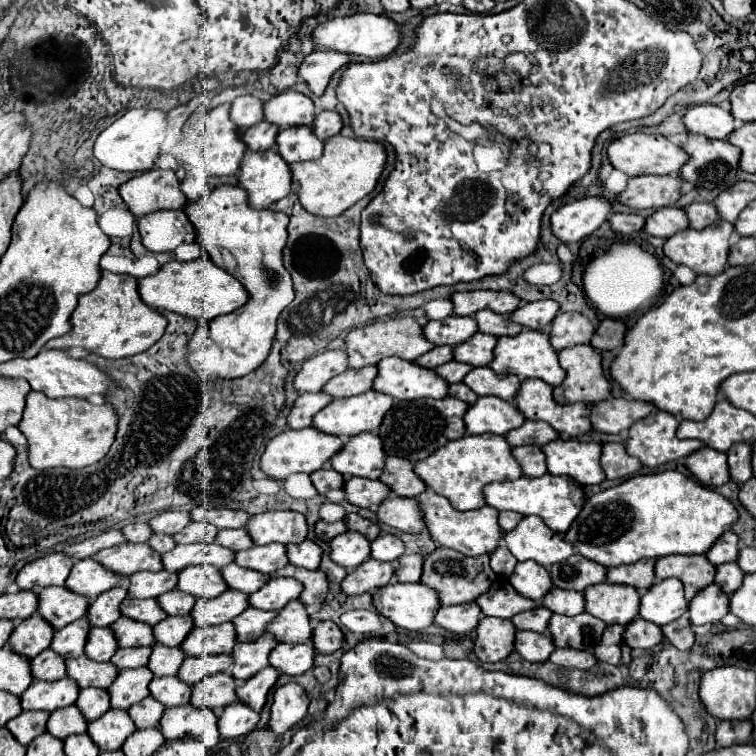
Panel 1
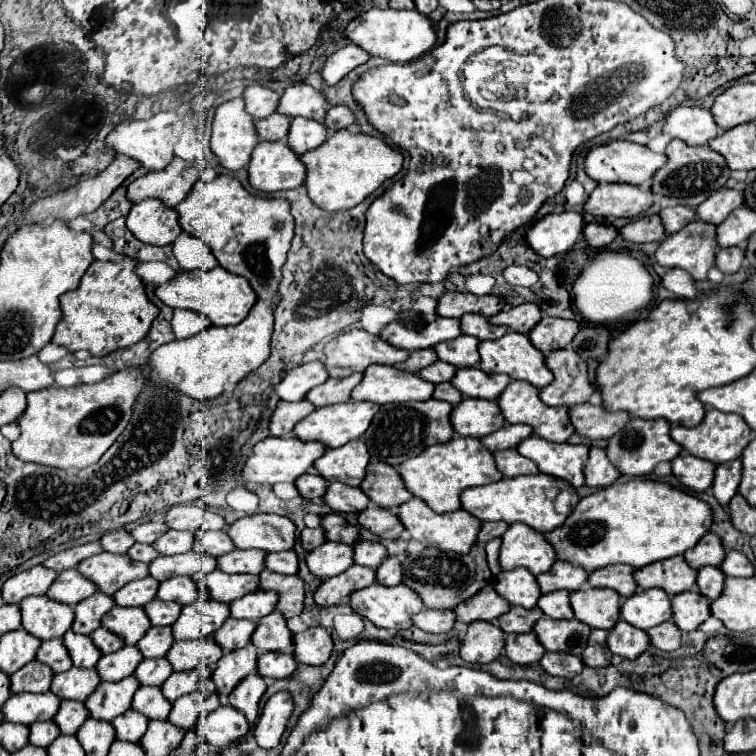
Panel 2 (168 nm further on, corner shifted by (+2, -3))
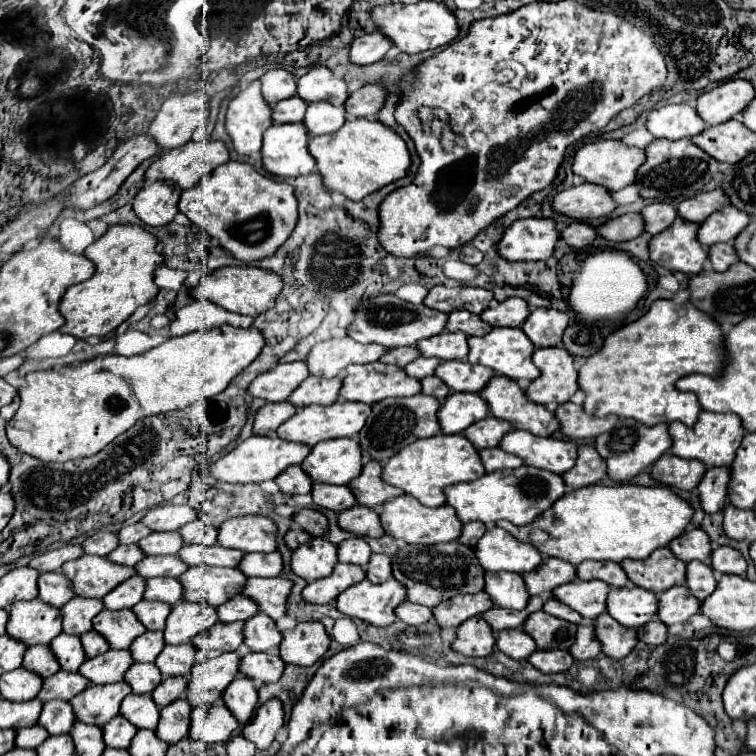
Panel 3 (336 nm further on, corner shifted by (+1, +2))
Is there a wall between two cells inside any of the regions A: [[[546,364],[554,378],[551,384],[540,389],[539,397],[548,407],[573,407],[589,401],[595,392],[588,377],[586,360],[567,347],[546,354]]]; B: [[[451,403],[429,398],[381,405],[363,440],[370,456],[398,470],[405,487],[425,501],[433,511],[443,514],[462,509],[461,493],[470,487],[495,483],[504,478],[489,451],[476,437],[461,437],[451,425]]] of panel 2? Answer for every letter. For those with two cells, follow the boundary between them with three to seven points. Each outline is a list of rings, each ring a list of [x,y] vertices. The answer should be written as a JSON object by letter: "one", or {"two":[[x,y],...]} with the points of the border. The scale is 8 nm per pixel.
{"A":"one","B":{"two":[[455,434],[448,440],[427,446],[419,454],[407,458],[398,469]]}}

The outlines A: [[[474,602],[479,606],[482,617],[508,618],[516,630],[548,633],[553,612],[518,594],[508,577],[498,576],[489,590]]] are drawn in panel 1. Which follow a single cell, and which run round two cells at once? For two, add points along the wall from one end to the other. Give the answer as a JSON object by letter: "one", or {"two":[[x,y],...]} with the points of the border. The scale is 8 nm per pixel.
{"A":{"two":[[539,604],[531,609],[516,613],[510,619]]}}

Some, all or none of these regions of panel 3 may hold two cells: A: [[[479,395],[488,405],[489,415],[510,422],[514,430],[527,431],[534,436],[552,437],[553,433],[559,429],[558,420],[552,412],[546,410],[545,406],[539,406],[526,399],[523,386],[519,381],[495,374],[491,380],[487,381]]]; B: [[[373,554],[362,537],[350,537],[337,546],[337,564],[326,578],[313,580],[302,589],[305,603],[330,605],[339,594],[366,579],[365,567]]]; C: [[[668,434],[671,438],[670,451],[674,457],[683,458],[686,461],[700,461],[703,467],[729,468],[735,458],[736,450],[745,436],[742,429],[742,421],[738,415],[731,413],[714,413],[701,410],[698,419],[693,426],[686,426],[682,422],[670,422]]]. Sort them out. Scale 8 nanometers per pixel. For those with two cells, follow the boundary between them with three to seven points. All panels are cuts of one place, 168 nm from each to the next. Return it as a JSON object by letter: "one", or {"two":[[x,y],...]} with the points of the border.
{"A":"one","B":{"two":[[337,563],[355,563],[364,569]]},"C":"one"}

